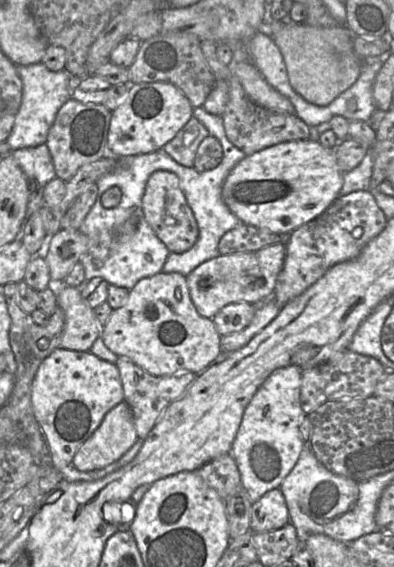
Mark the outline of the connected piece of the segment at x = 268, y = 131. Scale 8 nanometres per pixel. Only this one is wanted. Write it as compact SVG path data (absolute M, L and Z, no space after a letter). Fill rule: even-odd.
M200 41L206 63L213 73L215 80L224 80L229 87L229 100L221 115L225 133L229 141L246 155L254 154L269 146L291 140L305 140L310 138L309 126L295 113L273 111L253 102L245 93L241 83L232 70L232 65L225 65L218 59L217 44Z

